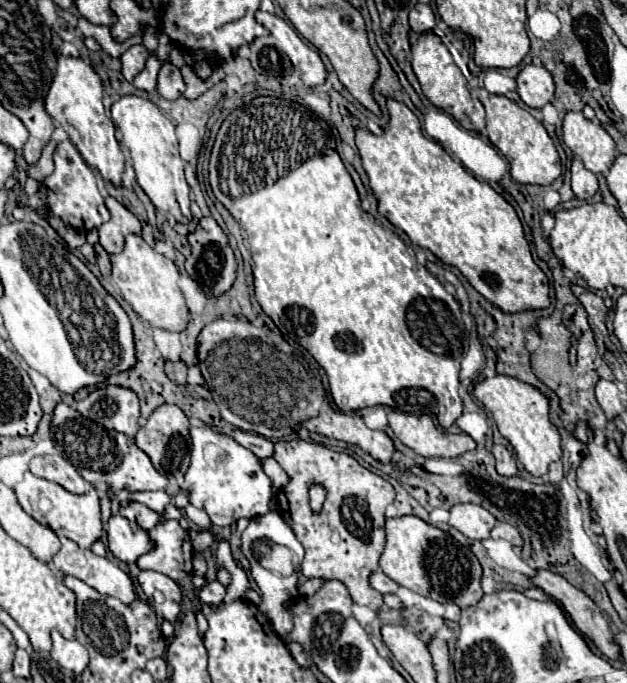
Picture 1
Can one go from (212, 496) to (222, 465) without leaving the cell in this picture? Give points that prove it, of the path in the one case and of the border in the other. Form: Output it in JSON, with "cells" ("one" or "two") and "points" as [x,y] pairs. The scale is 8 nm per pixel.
{"cells":"one","points":[[215,480]]}

